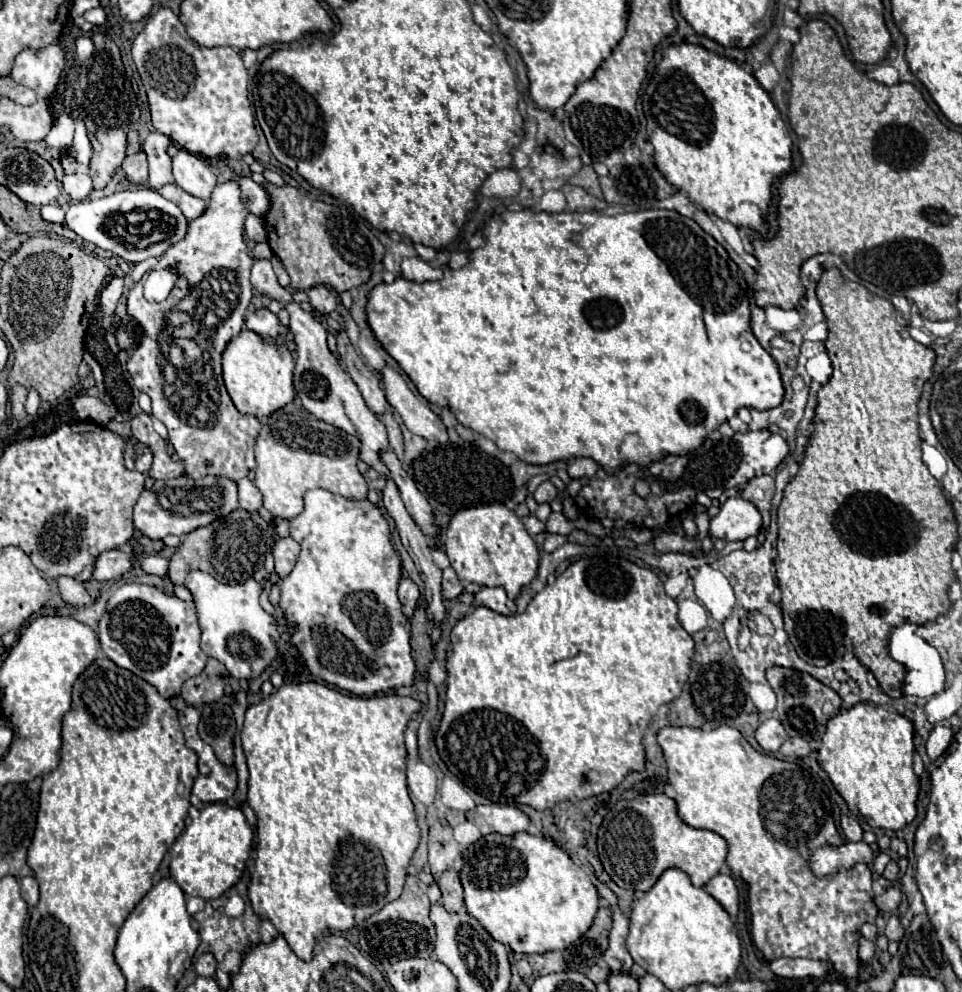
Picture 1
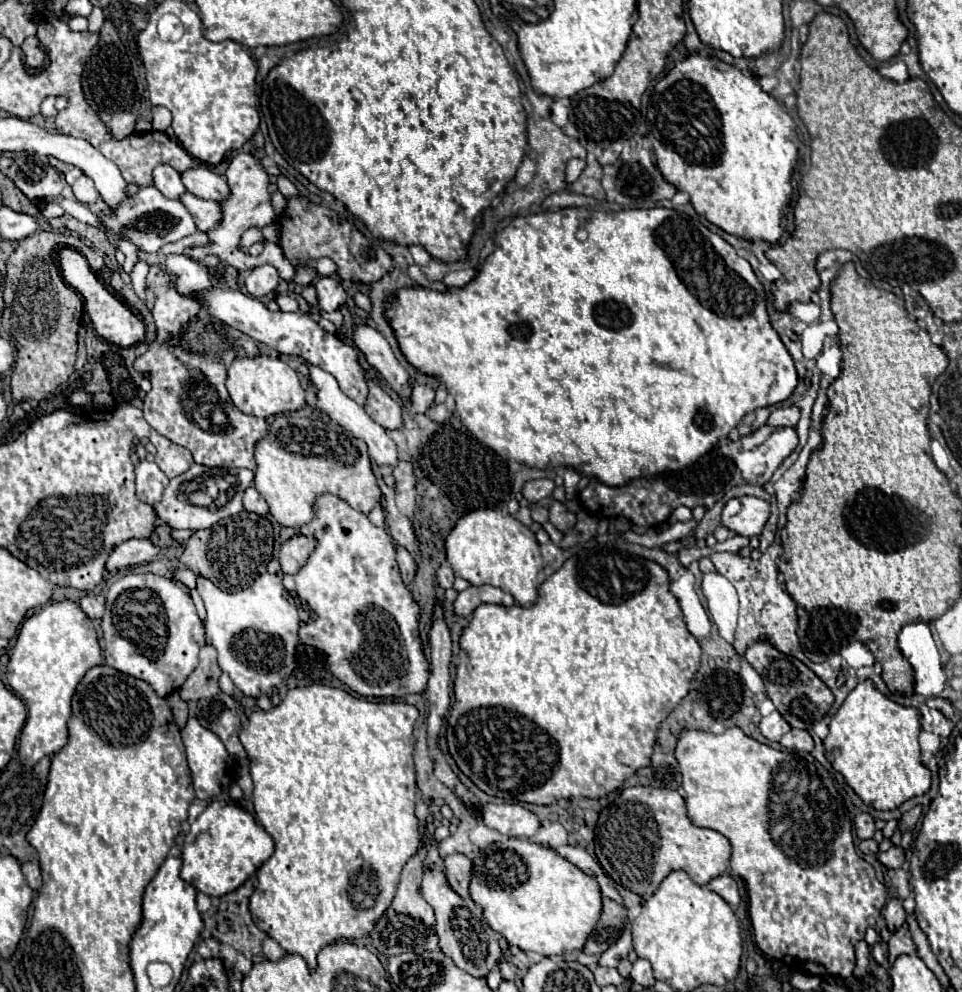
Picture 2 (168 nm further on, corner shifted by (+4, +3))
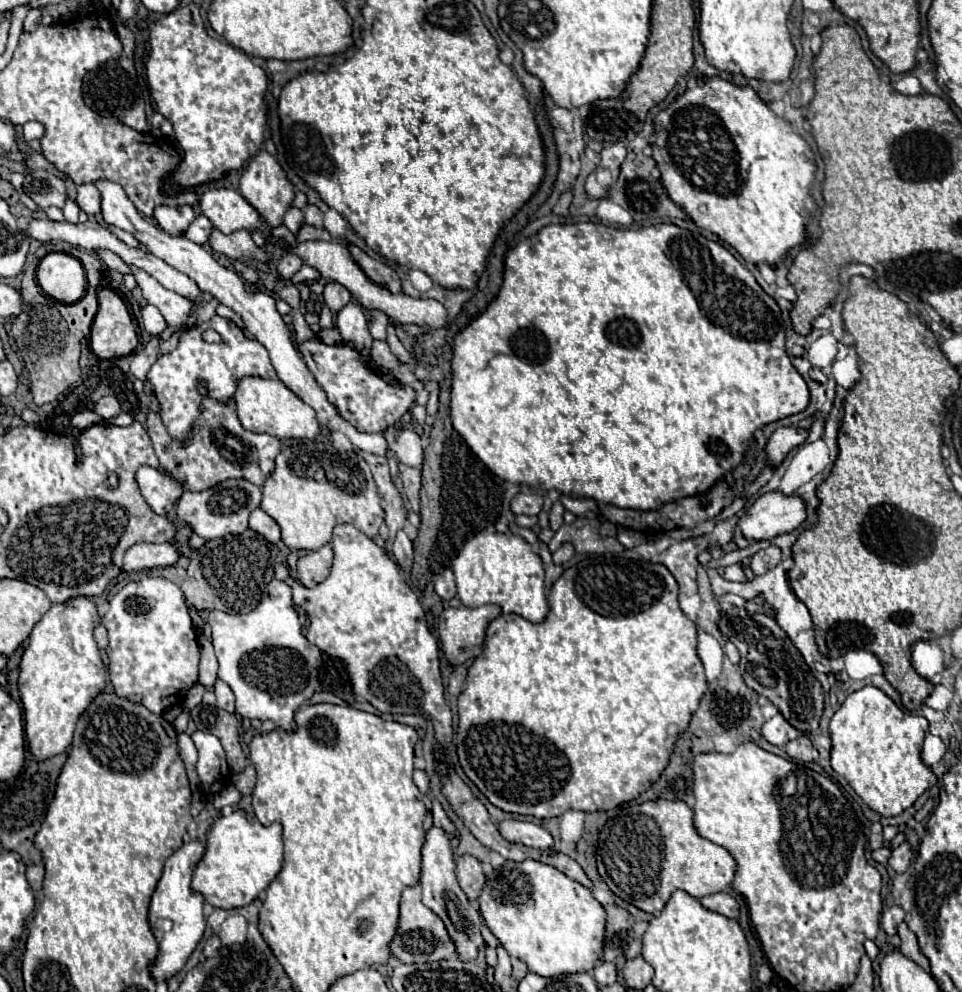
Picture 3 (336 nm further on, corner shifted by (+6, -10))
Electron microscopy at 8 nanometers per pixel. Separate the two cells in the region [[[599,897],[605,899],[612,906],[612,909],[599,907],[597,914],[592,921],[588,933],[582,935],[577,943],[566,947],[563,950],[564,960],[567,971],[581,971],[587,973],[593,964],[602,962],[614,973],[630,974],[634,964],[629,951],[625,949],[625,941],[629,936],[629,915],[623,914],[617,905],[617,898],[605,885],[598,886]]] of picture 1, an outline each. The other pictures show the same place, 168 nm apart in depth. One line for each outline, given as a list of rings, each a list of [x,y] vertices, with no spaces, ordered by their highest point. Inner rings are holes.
[[[605,885],[598,886],[599,897],[605,899],[612,906],[612,928],[608,935],[608,945],[601,955],[602,964],[614,973],[630,974],[634,964],[629,951],[625,949],[625,941],[629,936],[629,915],[623,914],[617,905],[617,898]]]
[[[599,907],[588,933],[563,950],[567,971],[587,973],[593,964],[602,962],[601,955],[607,948],[612,923],[611,910]]]

